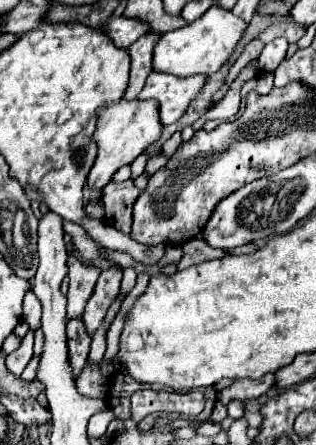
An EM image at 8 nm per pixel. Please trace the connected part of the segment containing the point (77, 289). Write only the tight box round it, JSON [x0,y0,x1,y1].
[66,255,100,321]

